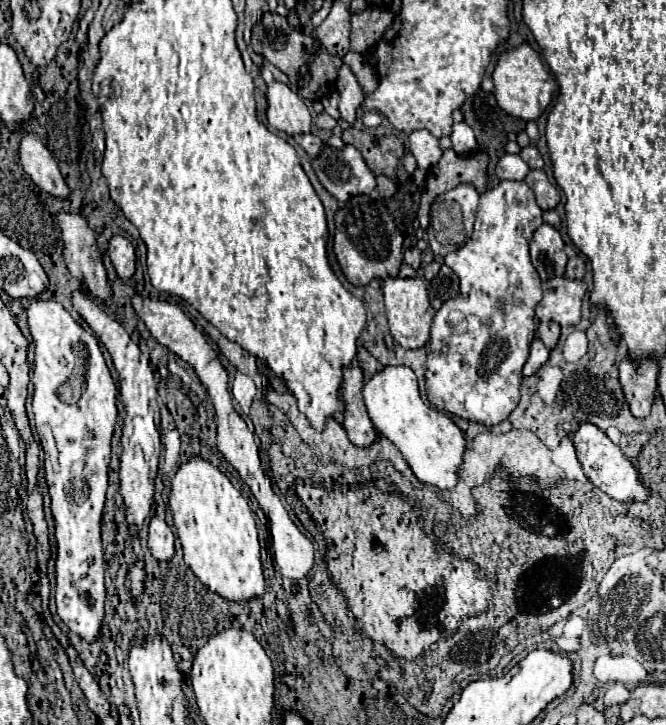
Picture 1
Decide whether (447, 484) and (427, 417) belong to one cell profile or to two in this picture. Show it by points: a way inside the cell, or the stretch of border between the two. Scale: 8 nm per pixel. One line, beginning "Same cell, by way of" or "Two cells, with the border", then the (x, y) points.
Same cell, by way of (433, 453)

